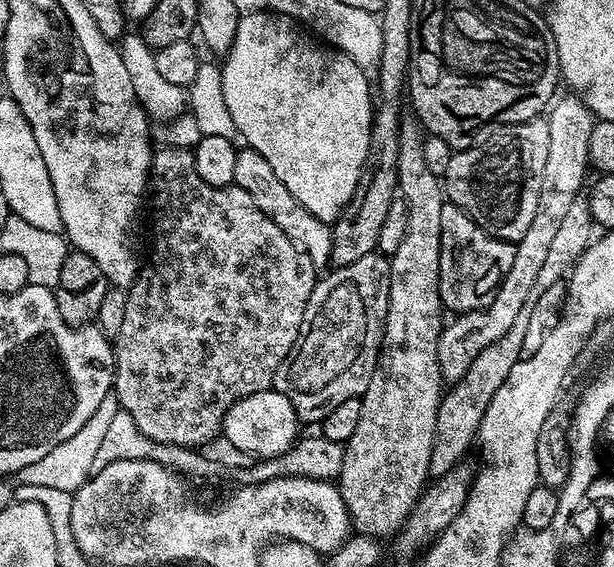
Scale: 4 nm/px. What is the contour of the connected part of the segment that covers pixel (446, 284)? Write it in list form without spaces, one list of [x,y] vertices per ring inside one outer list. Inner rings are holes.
[[[445,202],[438,257],[438,289],[443,310],[463,313],[483,311],[488,307],[506,273],[510,273],[510,265],[514,265],[515,252],[515,242],[486,233],[465,211]]]

